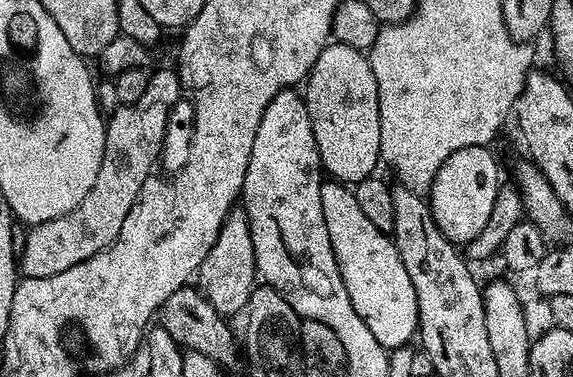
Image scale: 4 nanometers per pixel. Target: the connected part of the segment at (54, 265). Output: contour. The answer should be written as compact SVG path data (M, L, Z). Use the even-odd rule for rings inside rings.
M178 72L155 73L149 83L149 91L145 91L145 99L136 105L124 105L116 110L107 126L108 143L105 159L101 163L101 171L97 175L97 183L93 191L69 215L53 219L44 225L34 226L27 237L27 246L21 249L21 273L24 278L49 279L53 275L61 275L69 271L69 267L77 267L93 255L105 251L114 241L119 240L121 227L125 227L125 219L129 219L129 211L138 203L143 184L153 175L155 164L163 153L163 144L167 141L167 120L171 117L171 108L179 101L181 82Z

